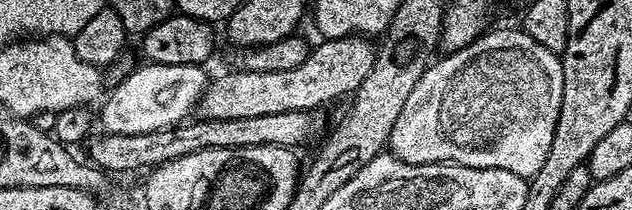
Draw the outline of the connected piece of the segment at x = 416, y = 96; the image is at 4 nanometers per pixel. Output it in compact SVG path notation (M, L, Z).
M503 27L500 31L484 30L479 38L474 39L467 47L452 51L436 58L426 73L413 85L413 93L409 93L409 101L405 101L405 109L401 109L401 117L397 117L397 125L393 125L390 154L403 163L460 163L473 169L509 169L509 173L517 173L521 178L529 180L545 165L545 157L549 157L549 145L553 145L553 133L557 133L557 117L561 113L561 93L563 92L563 61L556 52L545 49L533 37L529 37L522 29L514 31L511 27Z

